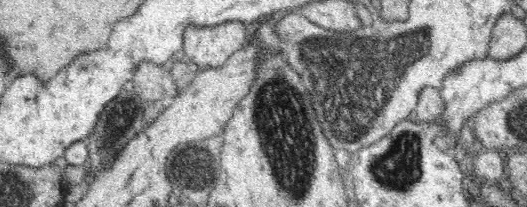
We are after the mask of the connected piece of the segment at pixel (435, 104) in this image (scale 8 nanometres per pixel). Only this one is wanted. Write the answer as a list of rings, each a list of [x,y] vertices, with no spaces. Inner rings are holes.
[[[434,87],[424,88],[420,90],[420,99],[418,99],[417,107],[415,109],[417,119],[426,122],[426,124],[438,124],[441,136],[446,137],[449,142],[449,147],[453,149],[457,138],[460,137],[449,131],[445,126],[445,121],[441,114],[444,113],[444,100],[439,89]]]

